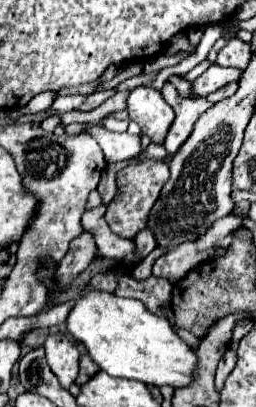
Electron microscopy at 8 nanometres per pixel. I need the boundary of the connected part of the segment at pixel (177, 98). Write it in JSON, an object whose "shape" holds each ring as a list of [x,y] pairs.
{"shape":[[[165,82],[161,94],[167,100],[167,104],[175,110],[175,120],[171,124],[171,132],[167,132],[167,140],[163,142],[165,150],[169,154],[175,154],[179,150],[179,146],[189,138],[189,134],[191,134],[193,124],[197,122],[197,118],[203,112],[207,112],[207,108],[211,108],[213,104],[207,102],[207,100],[185,100],[175,90],[175,86],[171,86],[169,82]]]}

